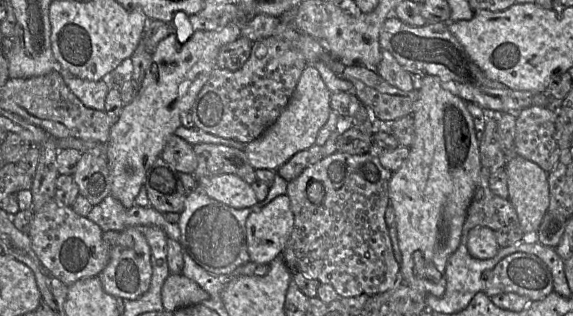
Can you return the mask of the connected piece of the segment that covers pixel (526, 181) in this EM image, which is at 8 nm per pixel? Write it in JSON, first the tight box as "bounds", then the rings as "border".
{"bounds":[504,156,550,242],"border":[[[521,156],[509,158],[504,170],[509,193],[507,199],[513,205],[525,235],[522,242],[535,242],[535,233],[550,204],[548,173]]]}

